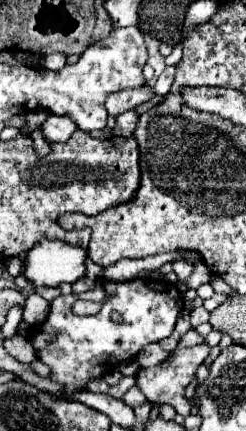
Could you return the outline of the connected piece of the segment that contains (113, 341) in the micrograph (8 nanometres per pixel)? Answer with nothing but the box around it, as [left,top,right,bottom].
[31,279,183,391]

